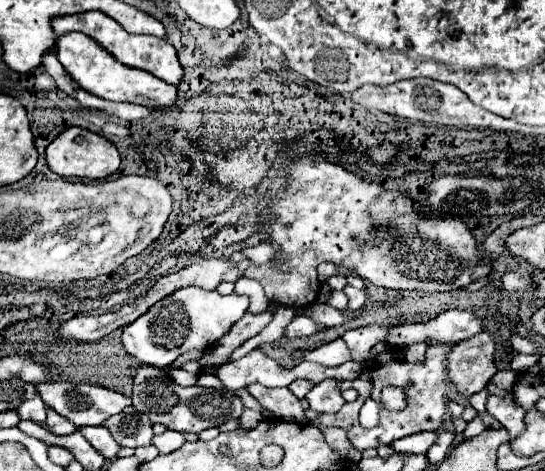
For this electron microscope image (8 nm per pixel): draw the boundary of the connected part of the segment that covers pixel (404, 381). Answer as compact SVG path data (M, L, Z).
M430 344L428 346L428 352L426 352L426 362L424 364L410 364L410 362L402 362L402 360L396 360L392 364L378 364L378 362L372 362L368 366L368 370L372 370L372 380L374 380L374 390L372 390L372 400L380 404L380 392L384 386L388 384L394 384L394 386L400 386L404 388L406 396L408 396L408 406L400 412L390 412L386 410L382 404L380 404L380 422L378 426L366 430L360 426L360 420L358 420L358 414L360 414L360 408L364 404L364 398L358 396L356 402L346 402L340 412L336 414L318 414L314 424L320 424L320 426L338 426L342 430L346 430L346 436L348 440L352 442L352 446L362 452L366 448L378 448L378 446L388 446L392 444L394 440L398 438L404 438L404 436L410 436L410 434L416 434L416 432L424 432L424 430L440 430L442 428L442 418L444 418L444 410L446 410L446 402L448 402L448 372L446 372L446 350L450 350L452 346L450 344Z

